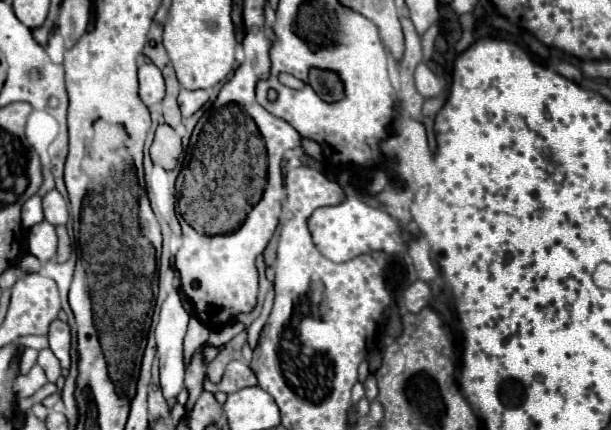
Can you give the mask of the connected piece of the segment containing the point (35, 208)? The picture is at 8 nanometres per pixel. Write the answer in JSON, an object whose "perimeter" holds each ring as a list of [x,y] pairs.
{"perimeter":[[[34,195],[30,197],[24,205],[22,205],[22,227],[30,229],[36,223],[42,223],[44,215],[42,215],[42,205],[40,205],[40,197]]]}

